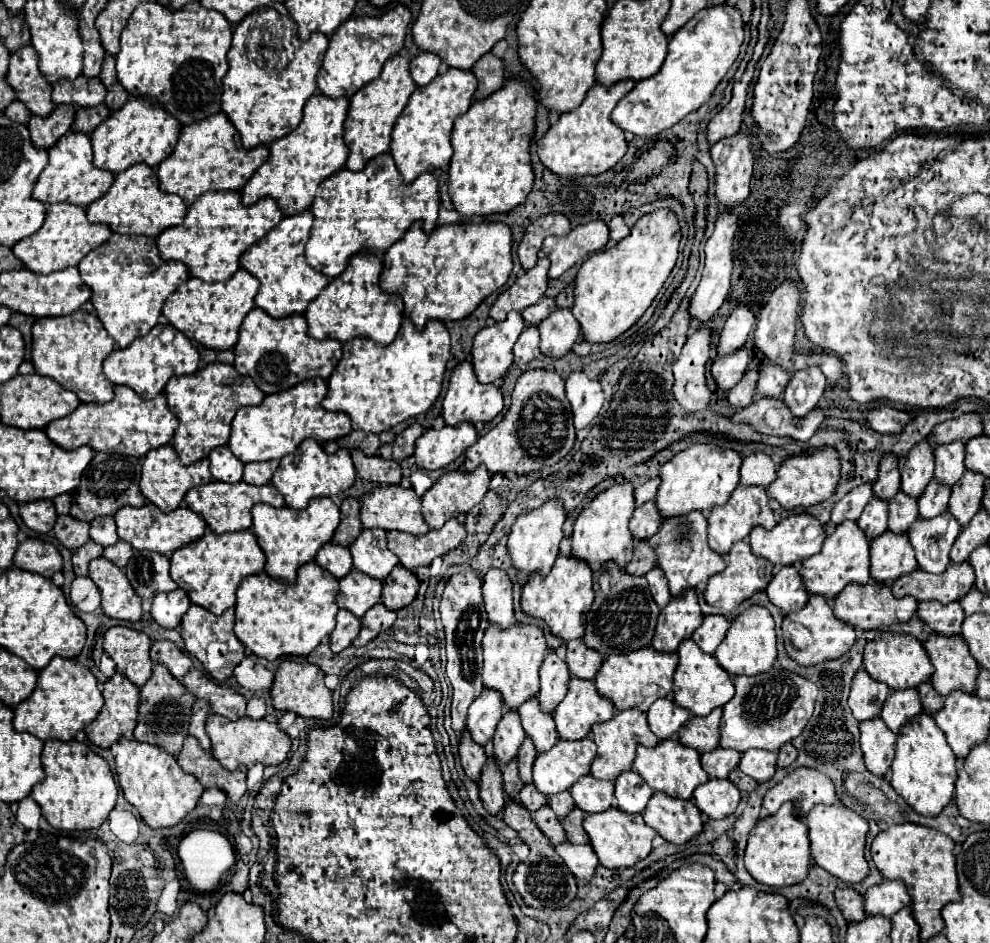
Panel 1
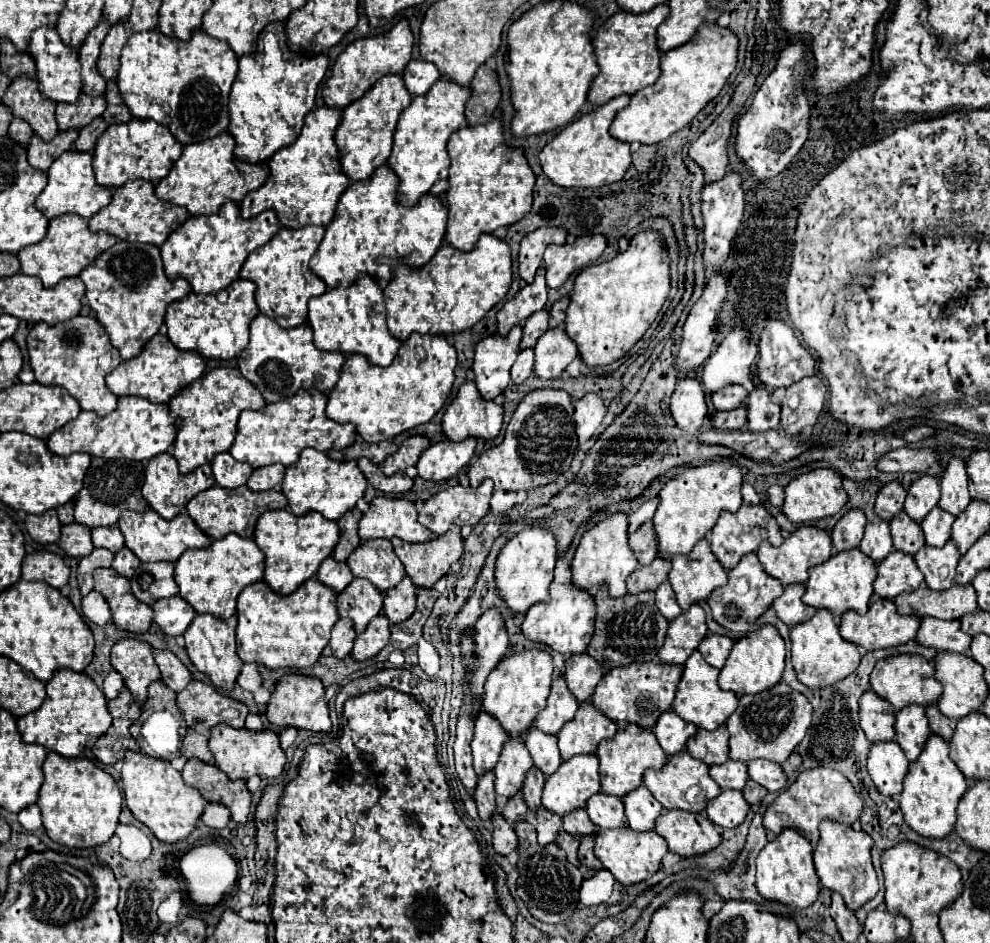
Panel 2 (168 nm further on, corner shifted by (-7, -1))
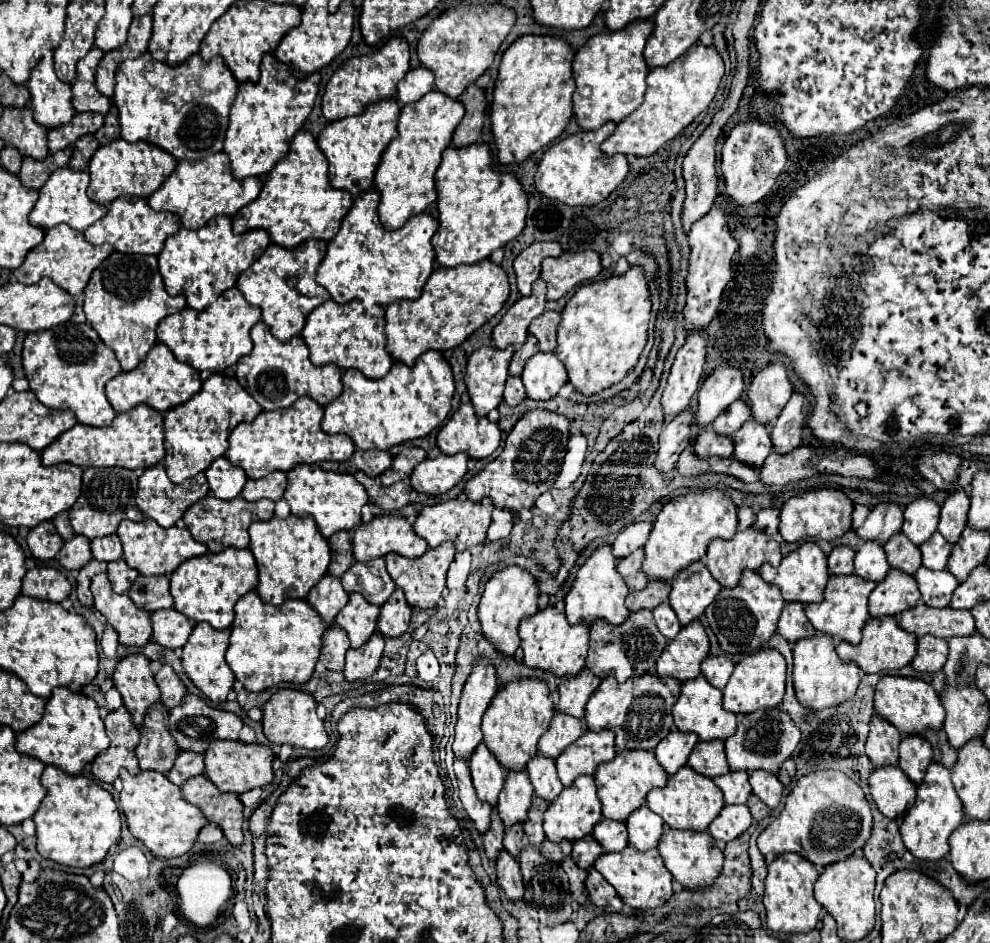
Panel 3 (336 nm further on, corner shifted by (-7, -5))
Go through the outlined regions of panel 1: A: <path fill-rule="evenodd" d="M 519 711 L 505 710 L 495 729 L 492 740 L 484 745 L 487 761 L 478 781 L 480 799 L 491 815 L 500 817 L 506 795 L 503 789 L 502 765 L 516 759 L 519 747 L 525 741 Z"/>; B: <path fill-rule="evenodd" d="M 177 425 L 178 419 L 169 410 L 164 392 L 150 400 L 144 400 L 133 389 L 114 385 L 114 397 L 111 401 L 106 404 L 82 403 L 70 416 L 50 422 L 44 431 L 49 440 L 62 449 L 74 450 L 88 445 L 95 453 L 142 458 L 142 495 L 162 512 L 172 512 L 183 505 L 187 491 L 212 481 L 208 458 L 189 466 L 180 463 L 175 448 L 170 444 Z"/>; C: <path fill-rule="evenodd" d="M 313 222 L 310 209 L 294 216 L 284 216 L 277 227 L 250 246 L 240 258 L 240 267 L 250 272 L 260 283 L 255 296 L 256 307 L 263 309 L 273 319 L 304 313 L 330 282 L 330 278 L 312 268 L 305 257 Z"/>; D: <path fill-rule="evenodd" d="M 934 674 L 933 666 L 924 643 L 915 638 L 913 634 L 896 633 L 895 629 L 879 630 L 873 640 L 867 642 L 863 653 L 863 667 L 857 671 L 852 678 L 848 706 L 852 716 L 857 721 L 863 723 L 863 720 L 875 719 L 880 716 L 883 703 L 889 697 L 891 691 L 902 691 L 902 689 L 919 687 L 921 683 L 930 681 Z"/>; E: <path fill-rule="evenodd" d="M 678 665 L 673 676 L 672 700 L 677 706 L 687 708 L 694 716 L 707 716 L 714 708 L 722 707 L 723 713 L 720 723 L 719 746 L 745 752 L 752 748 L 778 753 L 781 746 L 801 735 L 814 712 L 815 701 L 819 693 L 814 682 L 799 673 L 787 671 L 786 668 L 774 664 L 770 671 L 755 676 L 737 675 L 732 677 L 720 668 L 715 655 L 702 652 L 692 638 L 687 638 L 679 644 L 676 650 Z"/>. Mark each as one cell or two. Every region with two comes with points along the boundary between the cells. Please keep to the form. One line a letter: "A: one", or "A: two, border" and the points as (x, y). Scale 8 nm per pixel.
A: two, border (492, 740), (492, 754), (500, 766)
B: two, border (169, 443), (151, 449), (142, 458)
C: one
D: two, border (863, 666), (863, 669), (872, 678), (878, 679), (892, 690)
E: two, border (732, 677), (731, 681), (734, 686), (734, 692), (732, 697), (722, 707)

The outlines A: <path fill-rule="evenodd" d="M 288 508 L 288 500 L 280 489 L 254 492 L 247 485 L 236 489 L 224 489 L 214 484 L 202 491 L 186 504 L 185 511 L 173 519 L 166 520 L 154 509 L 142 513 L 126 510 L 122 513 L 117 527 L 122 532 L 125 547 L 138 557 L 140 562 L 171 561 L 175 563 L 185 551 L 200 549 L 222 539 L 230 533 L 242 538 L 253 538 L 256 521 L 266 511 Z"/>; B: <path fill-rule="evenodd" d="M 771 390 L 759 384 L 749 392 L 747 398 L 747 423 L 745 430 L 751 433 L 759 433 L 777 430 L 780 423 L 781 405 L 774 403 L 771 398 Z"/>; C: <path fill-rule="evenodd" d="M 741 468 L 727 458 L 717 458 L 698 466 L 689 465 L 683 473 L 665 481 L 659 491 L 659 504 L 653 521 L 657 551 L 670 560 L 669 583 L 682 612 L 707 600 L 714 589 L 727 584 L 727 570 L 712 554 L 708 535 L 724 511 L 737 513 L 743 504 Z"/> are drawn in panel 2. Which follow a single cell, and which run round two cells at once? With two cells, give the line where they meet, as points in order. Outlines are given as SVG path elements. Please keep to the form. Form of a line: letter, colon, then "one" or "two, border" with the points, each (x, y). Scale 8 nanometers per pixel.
A: two, border (185, 510), (194, 524), (212, 540)
B: one
C: two, border (707, 538), (702, 538), (688, 553), (673, 555), (668, 559)

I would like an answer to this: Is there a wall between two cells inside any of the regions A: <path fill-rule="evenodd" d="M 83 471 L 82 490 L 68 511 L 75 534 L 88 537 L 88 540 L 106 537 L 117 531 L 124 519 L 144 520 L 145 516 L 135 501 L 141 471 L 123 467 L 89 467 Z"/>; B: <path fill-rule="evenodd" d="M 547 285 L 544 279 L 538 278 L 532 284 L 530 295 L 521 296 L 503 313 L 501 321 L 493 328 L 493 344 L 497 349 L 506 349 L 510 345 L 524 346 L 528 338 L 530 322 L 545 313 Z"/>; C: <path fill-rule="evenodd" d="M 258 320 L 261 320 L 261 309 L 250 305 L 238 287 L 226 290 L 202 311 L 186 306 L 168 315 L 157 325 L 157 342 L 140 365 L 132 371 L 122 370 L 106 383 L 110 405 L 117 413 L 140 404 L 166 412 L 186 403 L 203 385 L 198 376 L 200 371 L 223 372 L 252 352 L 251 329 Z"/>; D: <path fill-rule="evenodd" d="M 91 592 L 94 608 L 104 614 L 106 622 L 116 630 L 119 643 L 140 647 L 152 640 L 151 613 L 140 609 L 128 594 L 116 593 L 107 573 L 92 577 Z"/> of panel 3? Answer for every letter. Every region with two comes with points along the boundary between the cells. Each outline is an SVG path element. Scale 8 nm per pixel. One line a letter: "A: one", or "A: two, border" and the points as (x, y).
A: one
B: one
C: two, border (157, 342), (159, 341), (164, 344), (179, 360), (188, 363), (198, 372)
D: one

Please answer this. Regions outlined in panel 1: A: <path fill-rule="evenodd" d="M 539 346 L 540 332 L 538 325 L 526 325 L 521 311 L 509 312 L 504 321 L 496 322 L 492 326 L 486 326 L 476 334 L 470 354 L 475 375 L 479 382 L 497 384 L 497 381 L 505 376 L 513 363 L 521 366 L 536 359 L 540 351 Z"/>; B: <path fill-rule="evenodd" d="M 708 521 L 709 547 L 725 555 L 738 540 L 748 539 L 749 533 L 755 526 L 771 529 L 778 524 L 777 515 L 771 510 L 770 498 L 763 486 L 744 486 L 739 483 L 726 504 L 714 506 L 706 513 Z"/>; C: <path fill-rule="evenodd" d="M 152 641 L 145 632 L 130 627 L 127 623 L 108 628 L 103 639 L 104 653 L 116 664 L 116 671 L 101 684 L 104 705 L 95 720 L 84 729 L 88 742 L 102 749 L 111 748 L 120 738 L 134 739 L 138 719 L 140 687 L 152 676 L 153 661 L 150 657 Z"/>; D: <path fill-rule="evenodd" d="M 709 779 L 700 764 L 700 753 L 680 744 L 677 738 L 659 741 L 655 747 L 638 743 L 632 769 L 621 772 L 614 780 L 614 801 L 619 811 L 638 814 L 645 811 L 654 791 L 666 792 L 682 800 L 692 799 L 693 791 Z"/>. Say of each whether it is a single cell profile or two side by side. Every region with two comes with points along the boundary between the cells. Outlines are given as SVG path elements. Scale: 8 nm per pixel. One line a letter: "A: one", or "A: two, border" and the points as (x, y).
A: two, border (526, 325), (512, 347), (514, 362)
B: one
C: two, border (116, 671), (125, 675), (139, 687)
D: two, border (632, 769), (636, 771), (653, 791)

